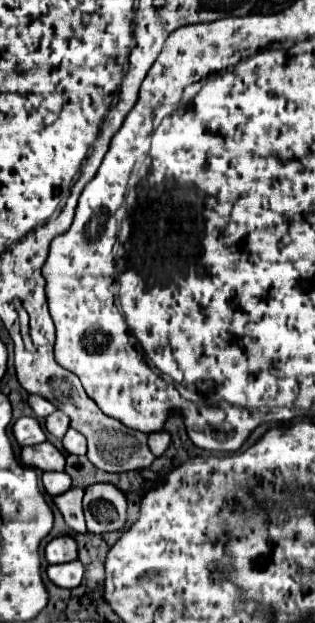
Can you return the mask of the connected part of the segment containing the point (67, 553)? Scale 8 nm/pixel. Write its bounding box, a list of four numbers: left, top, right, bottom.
[45,537,77,563]

